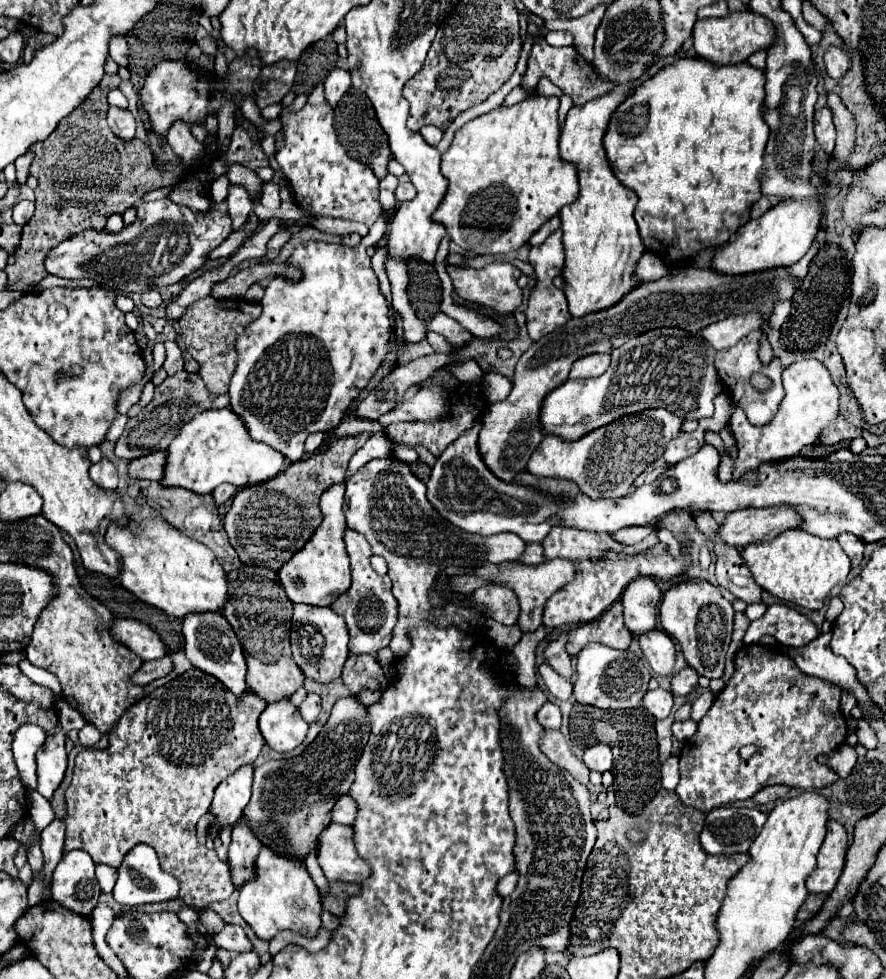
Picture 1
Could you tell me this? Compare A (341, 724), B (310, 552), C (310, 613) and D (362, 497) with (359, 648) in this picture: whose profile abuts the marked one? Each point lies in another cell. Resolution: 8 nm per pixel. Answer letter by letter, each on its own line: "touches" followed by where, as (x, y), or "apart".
A: apart
B: touches (350, 567)
C: touches (345, 625)
D: touches (397, 607)

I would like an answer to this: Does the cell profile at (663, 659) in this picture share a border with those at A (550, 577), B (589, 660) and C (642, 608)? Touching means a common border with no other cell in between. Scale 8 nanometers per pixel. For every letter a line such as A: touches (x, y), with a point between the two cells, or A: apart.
A: apart
B: touches (647, 663)
C: touches (647, 631)

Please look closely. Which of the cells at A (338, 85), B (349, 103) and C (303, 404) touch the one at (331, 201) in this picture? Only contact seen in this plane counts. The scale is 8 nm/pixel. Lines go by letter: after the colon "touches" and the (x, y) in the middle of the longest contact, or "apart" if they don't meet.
A: touches (325, 98)
B: touches (347, 152)
C: touches (376, 220)

